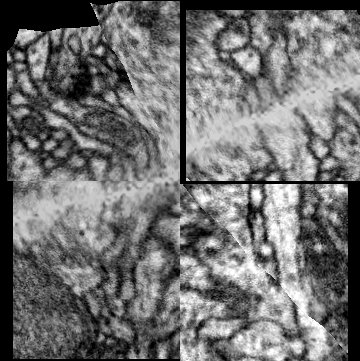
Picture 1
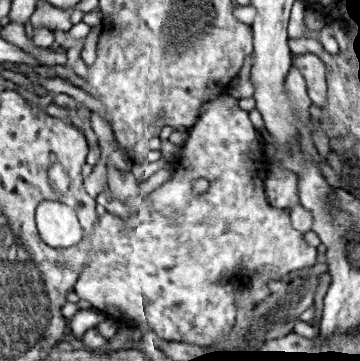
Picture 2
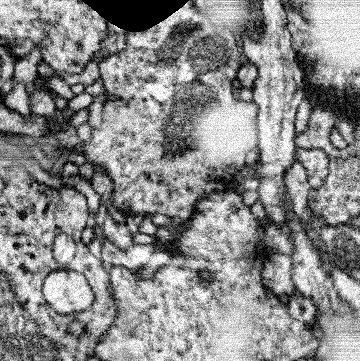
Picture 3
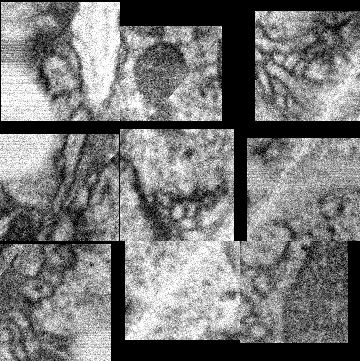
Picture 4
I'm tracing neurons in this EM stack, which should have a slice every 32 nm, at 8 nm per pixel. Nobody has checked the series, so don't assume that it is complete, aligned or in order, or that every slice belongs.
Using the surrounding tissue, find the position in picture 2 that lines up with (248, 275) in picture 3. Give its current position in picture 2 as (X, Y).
(251, 184)

